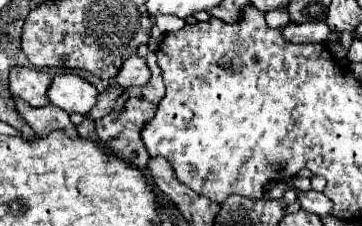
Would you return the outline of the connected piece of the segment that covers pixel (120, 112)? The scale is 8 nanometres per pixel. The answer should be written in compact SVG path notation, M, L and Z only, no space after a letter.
M149 51L147 65L151 69L149 83L145 83L143 87L129 87L129 89L125 89L125 93L117 97L115 109L109 115L105 115L105 117L95 121L95 131L97 131L99 139L109 149L113 149L119 157L123 157L129 165L133 165L137 169L147 169L147 149L145 149L145 145L141 141L143 125L147 125L147 121L151 121L151 117L155 117L155 109L159 107L159 101L163 99L163 93L165 93L163 79L161 79L161 69L157 65L155 51Z

